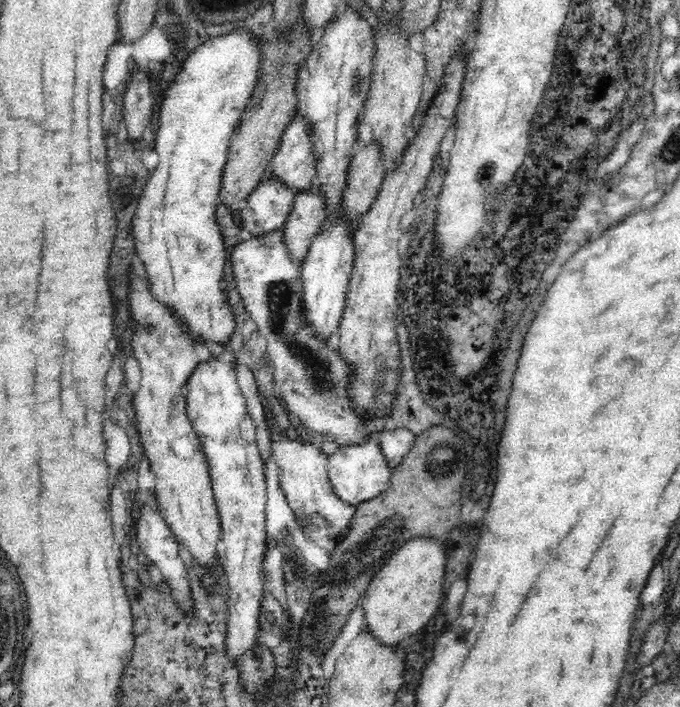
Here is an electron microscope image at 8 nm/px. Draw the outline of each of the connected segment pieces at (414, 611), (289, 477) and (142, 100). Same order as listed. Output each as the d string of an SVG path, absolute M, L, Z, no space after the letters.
M419 535L404 542L383 563L384 566L374 575L374 580L364 594L362 612L366 620L365 629L372 631L382 643L407 643L409 637L424 628L440 608L444 596L442 584L446 550L442 540L430 540L430 537L432 535Z
M271 428L270 432L273 462L277 466L280 488L284 492L288 504L293 512L306 510L313 518L316 530L310 536L310 542L330 552L337 547L339 540L347 535L349 524L356 514L356 506L344 502L332 488L328 475L327 465L329 458L320 453L311 443L301 439L290 440L284 433Z
M136 70L126 84L123 94L123 119L129 140L140 140L150 116L154 111L154 95L150 88L150 80L144 72Z

